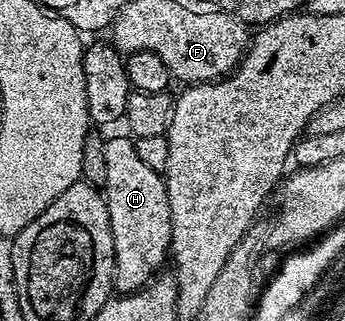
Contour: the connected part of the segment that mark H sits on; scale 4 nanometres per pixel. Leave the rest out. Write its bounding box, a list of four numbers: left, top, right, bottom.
[104,135,172,295]

